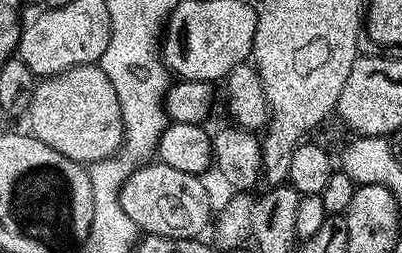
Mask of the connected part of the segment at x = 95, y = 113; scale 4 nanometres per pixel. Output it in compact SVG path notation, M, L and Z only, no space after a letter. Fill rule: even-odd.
M84 63L58 75L42 78L30 97L27 120L32 134L63 153L71 161L92 165L100 159L112 159L125 141L125 126L119 109L119 97L111 77L97 63Z

